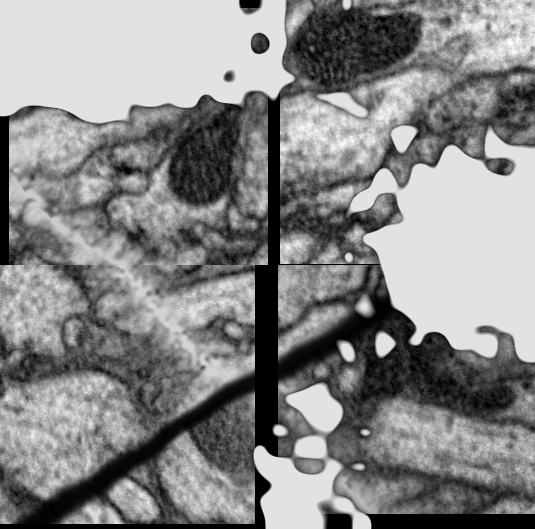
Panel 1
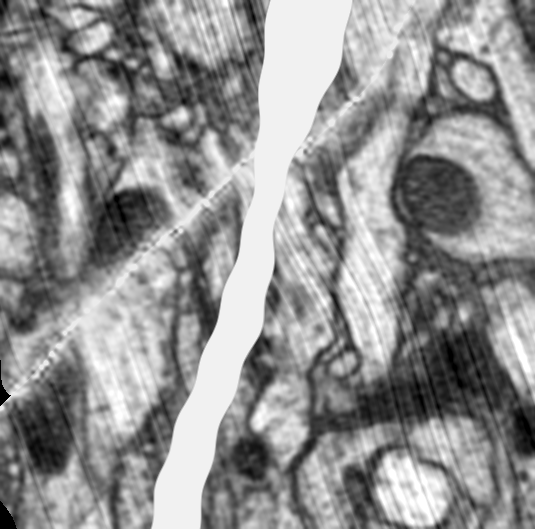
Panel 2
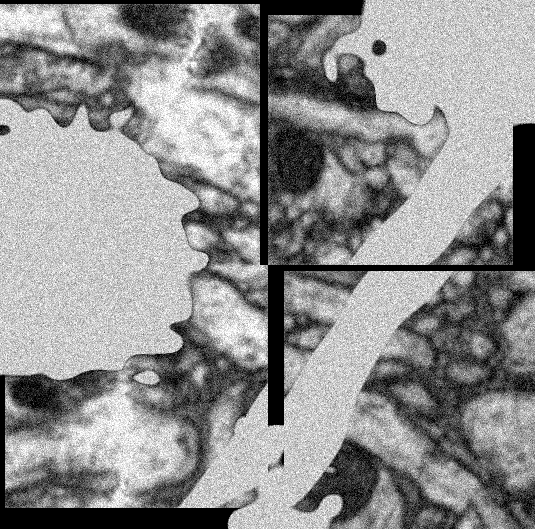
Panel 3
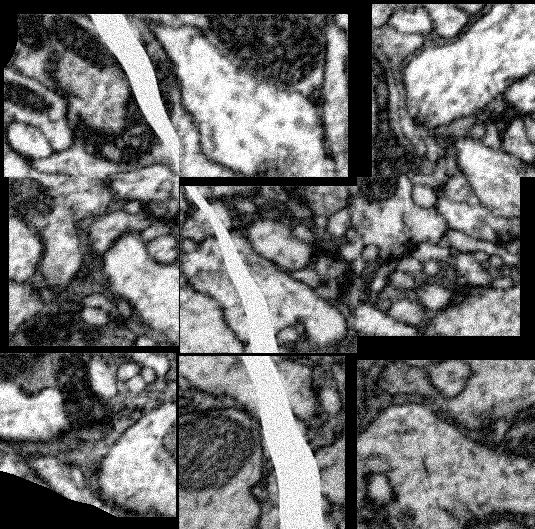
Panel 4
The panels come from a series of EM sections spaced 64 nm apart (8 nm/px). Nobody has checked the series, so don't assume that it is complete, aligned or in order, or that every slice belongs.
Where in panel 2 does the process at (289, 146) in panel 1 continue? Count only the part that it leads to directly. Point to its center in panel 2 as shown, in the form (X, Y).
(126, 318)

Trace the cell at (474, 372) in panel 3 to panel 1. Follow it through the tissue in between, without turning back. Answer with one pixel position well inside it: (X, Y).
(139, 325)

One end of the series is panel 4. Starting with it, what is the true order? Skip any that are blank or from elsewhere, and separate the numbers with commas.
4, 1, 2, 3

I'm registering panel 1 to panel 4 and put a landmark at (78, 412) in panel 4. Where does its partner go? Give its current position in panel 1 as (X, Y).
(370, 420)

